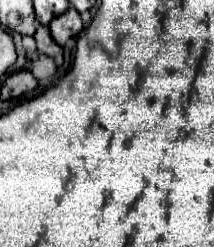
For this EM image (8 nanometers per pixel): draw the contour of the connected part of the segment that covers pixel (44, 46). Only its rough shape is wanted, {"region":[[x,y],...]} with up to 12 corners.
{"region":[[38,26],[38,52],[62,66],[62,48],[50,36],[48,26]]}

